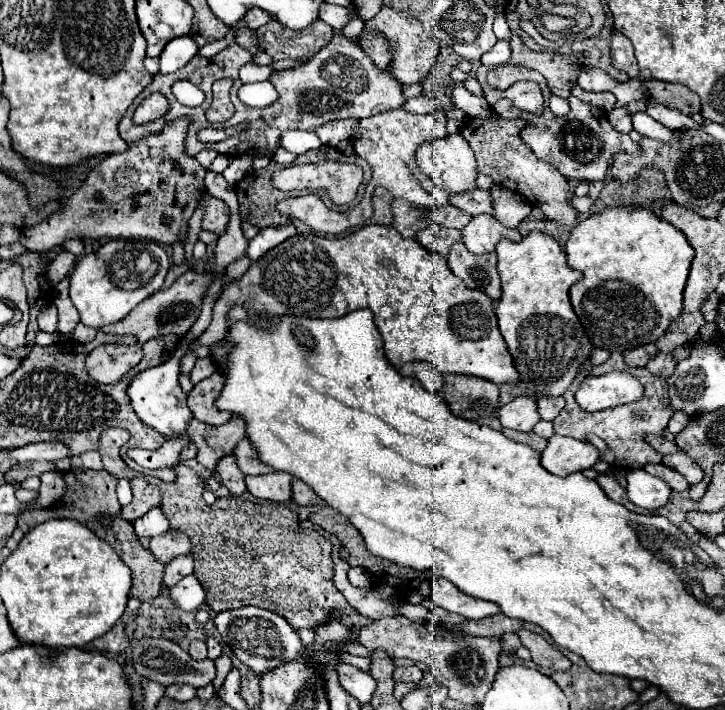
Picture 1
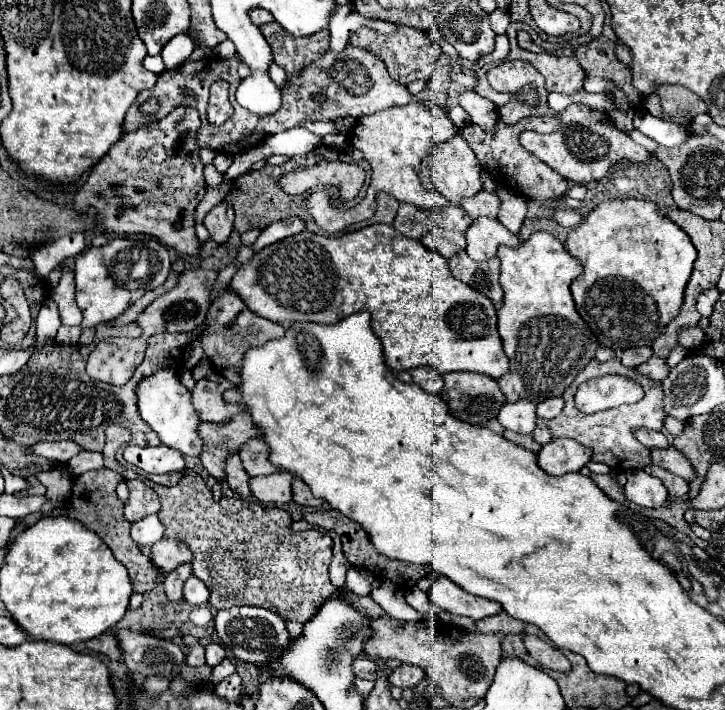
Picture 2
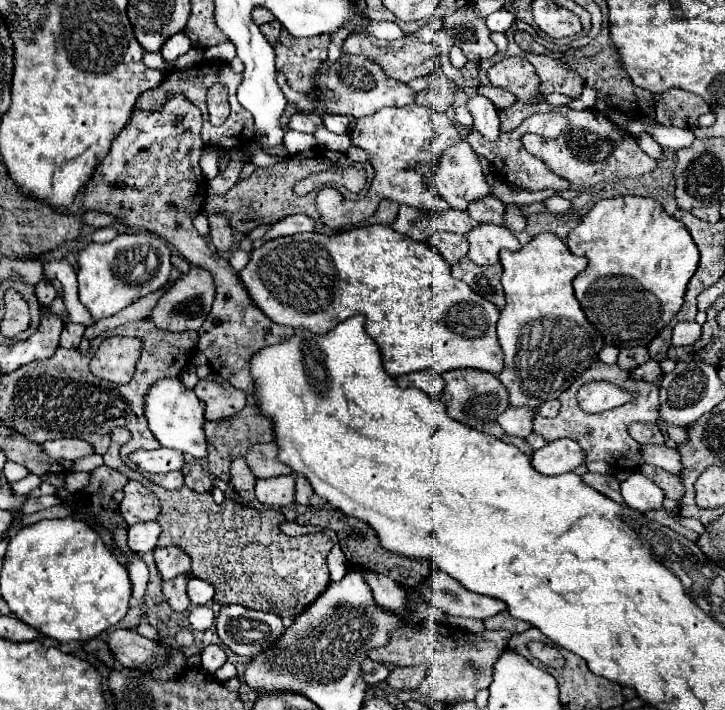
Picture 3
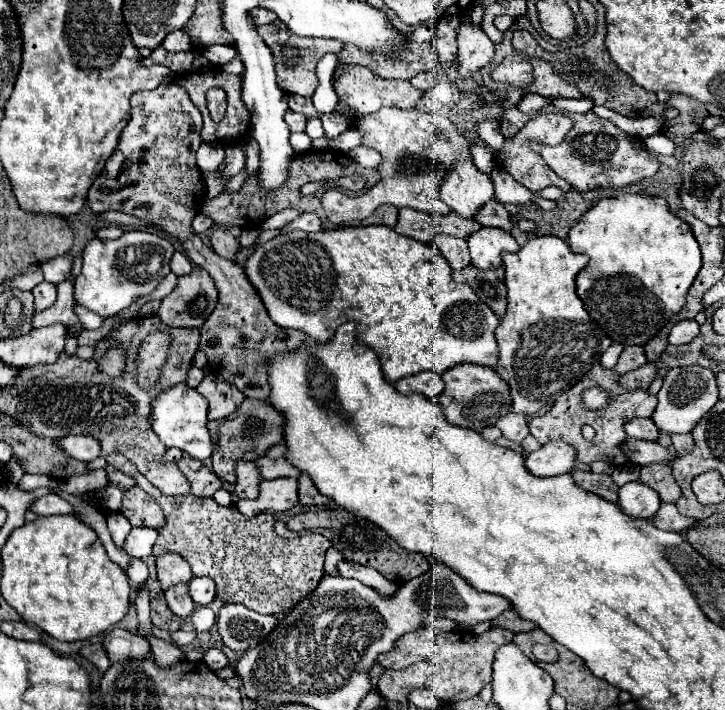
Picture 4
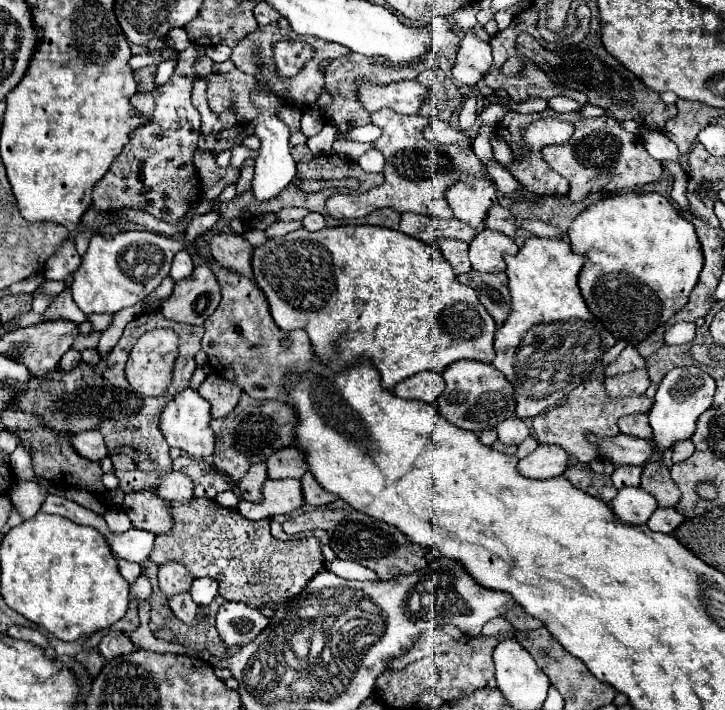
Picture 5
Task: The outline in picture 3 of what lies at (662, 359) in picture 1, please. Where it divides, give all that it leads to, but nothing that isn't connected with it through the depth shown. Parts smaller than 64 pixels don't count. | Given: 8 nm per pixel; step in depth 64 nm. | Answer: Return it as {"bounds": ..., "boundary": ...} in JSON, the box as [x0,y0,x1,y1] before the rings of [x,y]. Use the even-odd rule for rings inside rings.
{"bounds":[632,360,662,382],"boundary":[[[648,360],[644,362],[640,368],[636,368],[632,372],[632,376],[636,380],[648,380],[648,382],[656,382],[660,376],[662,376],[662,368],[660,368],[660,362],[656,360]]]}

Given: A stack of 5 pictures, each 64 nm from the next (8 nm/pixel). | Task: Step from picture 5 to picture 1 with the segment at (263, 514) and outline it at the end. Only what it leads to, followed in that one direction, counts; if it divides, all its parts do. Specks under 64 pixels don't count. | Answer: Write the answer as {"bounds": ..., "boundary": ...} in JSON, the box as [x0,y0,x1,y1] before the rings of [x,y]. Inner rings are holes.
{"bounds":[246,472,292,502],"boundary":[[[272,472],[264,476],[246,476],[248,492],[256,498],[272,500],[272,502],[288,502],[290,500],[290,482],[292,476],[286,472]]]}

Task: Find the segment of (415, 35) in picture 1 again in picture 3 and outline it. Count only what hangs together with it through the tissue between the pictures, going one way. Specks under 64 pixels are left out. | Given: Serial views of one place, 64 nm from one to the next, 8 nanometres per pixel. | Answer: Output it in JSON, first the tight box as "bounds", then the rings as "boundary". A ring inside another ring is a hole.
{"bounds":[342,34,438,82],"boundary":[[[356,34],[356,36],[348,36],[344,40],[342,50],[344,52],[358,52],[358,54],[368,56],[370,60],[378,62],[390,78],[404,80],[404,82],[410,82],[410,80],[420,78],[420,76],[428,76],[434,70],[436,60],[438,60],[438,46],[436,44],[426,44],[420,38],[416,38],[414,34],[404,34],[404,38],[400,38],[400,40],[378,40],[374,36]]]}

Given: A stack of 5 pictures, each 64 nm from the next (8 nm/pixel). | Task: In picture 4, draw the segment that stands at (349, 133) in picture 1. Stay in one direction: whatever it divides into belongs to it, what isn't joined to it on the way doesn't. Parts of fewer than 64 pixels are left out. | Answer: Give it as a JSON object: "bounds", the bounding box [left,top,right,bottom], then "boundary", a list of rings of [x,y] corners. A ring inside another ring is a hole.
{"bounds":[286,110,308,132],"boundary":[[[292,110],[286,112],[286,124],[288,124],[288,128],[292,132],[304,132],[306,130],[306,122],[308,122],[308,118],[304,114],[296,114]]]}

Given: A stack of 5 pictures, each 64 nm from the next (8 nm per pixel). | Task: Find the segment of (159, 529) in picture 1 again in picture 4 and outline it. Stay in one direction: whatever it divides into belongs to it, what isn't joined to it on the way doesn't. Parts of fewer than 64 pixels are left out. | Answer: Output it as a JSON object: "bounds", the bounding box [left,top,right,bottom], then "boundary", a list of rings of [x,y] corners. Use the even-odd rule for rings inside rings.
{"bounds":[124,528,158,558],"boundary":[[[132,528],[124,542],[124,552],[136,558],[146,558],[152,554],[156,536],[158,536],[158,530],[154,528]]]}

